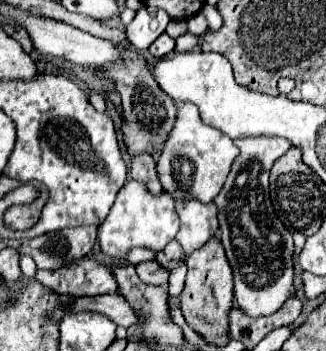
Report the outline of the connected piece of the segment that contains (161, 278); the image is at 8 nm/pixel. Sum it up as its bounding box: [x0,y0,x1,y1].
[136,260,168,284]

